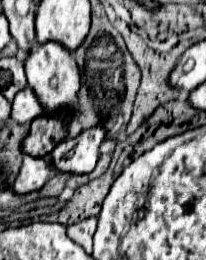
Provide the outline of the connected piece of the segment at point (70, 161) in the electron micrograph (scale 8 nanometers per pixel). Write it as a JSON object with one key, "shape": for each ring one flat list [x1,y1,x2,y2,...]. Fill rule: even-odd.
{"shape":[[98,127,82,131,74,139,64,139,50,153,52,167,58,173,70,173,70,175,90,173,96,167,98,147,102,141,104,141,104,133]]}

